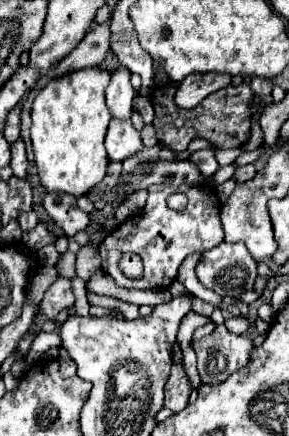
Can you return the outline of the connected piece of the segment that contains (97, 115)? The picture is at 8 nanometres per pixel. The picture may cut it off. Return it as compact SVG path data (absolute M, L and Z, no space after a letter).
M90 66L64 76L52 78L34 98L32 104L32 148L38 176L48 192L68 192L72 196L86 194L106 174L104 136L110 124L104 92L112 72L100 66Z

